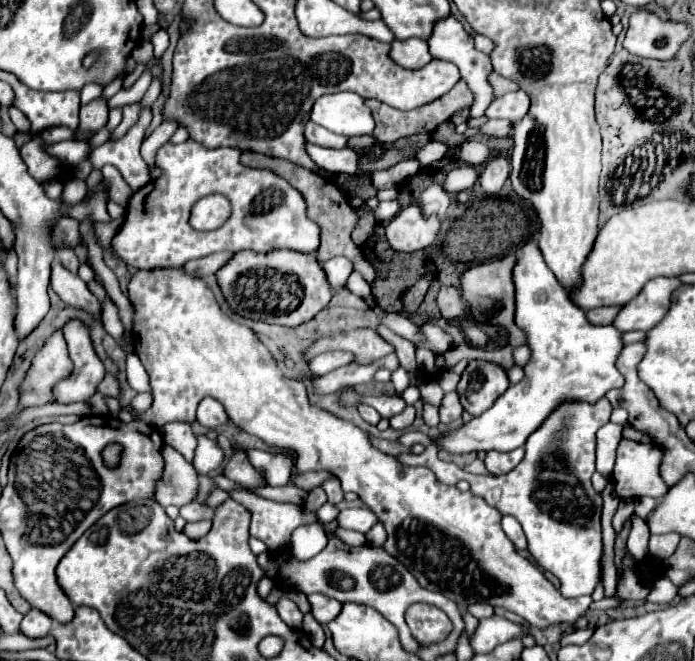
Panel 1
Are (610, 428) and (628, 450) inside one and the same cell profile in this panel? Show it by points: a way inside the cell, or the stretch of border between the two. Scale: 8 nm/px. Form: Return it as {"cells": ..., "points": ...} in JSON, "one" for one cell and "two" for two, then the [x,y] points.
{"cells":"two","points":[[610,478],[614,469],[614,464],[616,461],[616,452],[619,443],[624,439]]}

